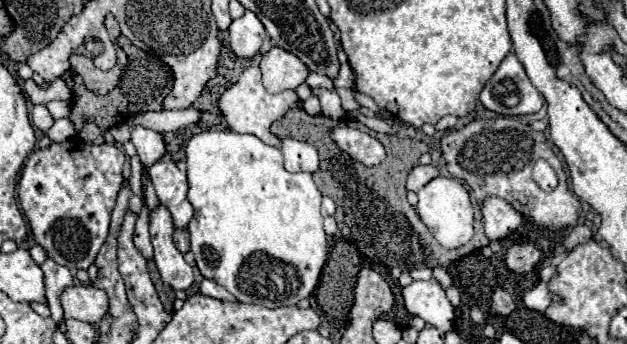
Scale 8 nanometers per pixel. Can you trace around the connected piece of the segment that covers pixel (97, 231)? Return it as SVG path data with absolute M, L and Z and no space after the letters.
M82 139L36 149L26 161L18 197L32 235L48 251L50 259L66 265L72 273L88 269L108 237L110 213L122 187L124 161L126 155L116 145L90 145Z

